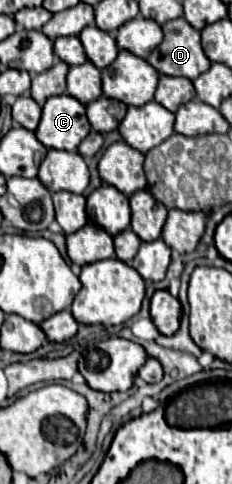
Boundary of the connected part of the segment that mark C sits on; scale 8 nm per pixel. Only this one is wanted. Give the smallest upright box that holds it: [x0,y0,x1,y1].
[36,96,90,150]

